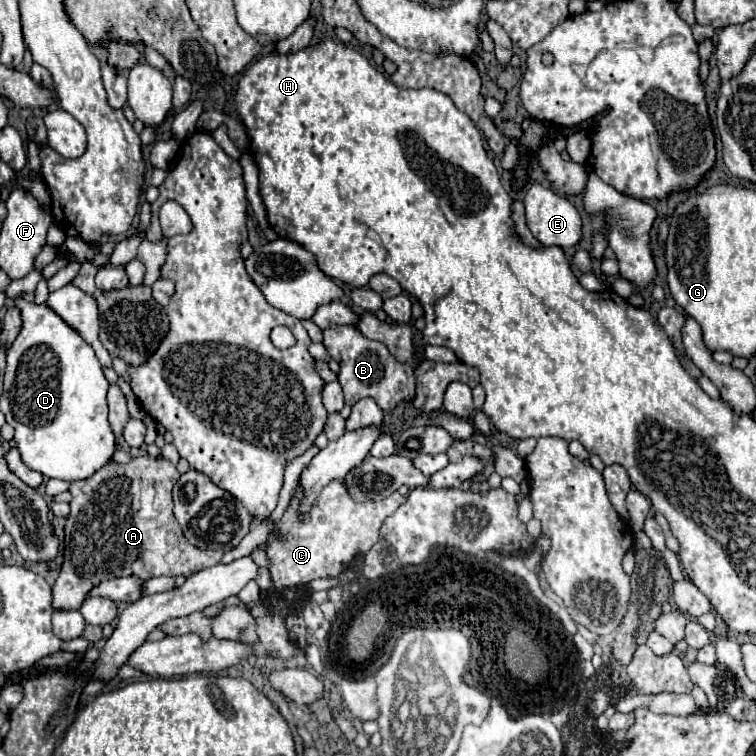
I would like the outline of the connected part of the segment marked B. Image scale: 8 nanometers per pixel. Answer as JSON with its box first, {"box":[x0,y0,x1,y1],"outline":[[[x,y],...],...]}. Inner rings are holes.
{"box":[324,325,414,411],"outline":[[[338,325],[324,329],[324,347],[328,349],[330,357],[340,363],[338,381],[344,389],[346,405],[354,405],[364,397],[372,397],[384,411],[390,411],[400,401],[410,401],[414,397],[414,367],[410,363],[398,363],[384,343],[364,337],[356,327]]]}

